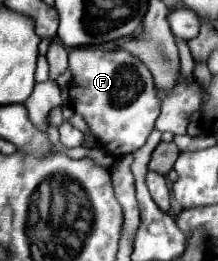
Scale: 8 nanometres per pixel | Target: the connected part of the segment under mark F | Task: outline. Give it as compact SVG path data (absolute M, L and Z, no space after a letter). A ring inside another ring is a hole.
M94 46L72 48L68 54L72 82L68 100L96 134L100 146L112 156L132 154L142 148L160 114L160 98L146 64L128 50L102 50Z

